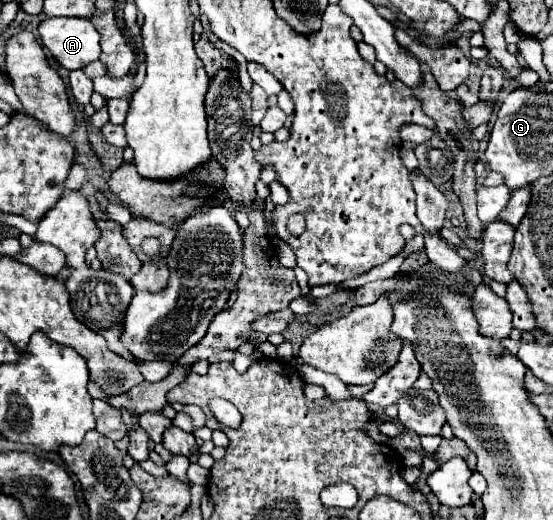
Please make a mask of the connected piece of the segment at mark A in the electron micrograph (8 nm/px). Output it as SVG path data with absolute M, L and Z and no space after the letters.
M50 17L38 25L38 37L54 61L68 69L84 69L100 57L100 37L88 19Z

